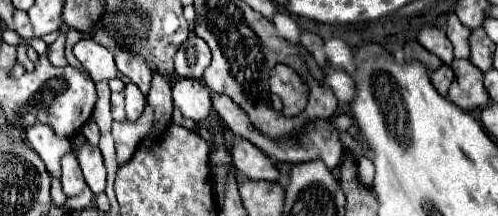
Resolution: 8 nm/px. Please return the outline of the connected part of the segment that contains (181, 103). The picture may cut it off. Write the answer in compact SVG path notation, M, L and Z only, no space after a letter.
M177 78L171 90L173 90L173 104L177 110L181 110L183 118L201 122L209 116L213 108L211 90L205 84L191 78Z

